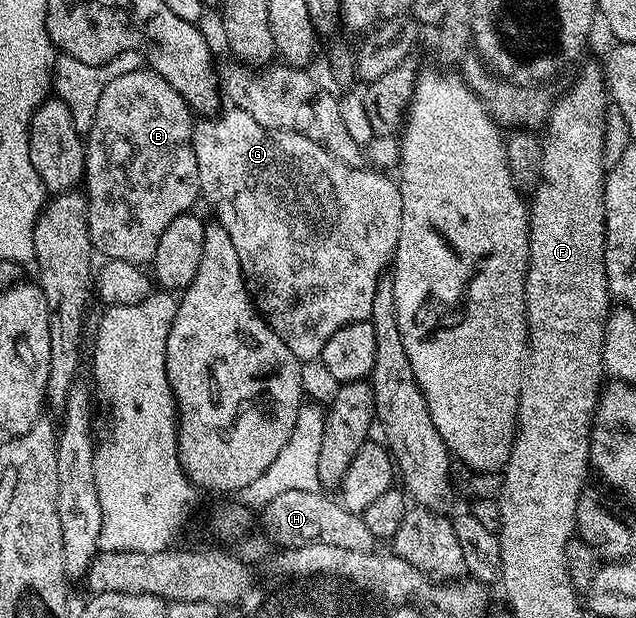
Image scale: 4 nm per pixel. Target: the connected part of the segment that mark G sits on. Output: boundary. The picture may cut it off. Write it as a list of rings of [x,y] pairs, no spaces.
[[[231,106],[229,110],[226,112],[223,110],[213,117],[199,118],[195,122],[194,152],[198,166],[198,186],[201,194],[205,198],[207,195],[214,202],[214,207],[218,210],[217,222],[222,223],[224,229],[228,229],[228,237],[232,237],[232,245],[236,245],[236,257],[240,257],[240,269],[242,276],[246,278],[246,289],[250,292],[250,298],[254,300],[259,315],[276,332],[280,341],[284,341],[284,345],[292,349],[292,353],[299,361],[317,360],[322,354],[324,345],[328,345],[328,337],[332,337],[336,329],[344,329],[344,325],[365,323],[369,320],[372,301],[376,301],[378,282],[387,274],[394,250],[398,247],[402,220],[402,195],[398,192],[398,183],[390,180],[391,176],[381,170],[366,171],[365,166],[349,167],[336,161],[336,157],[332,157],[318,143],[313,143],[308,137],[298,135],[295,131],[268,129],[252,121],[252,117],[248,117],[248,113],[244,113],[239,107]]]

